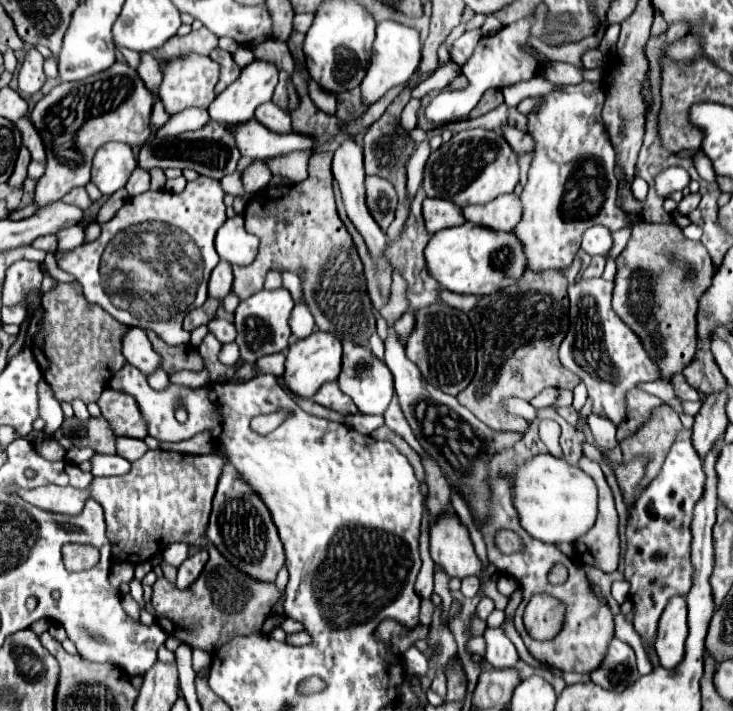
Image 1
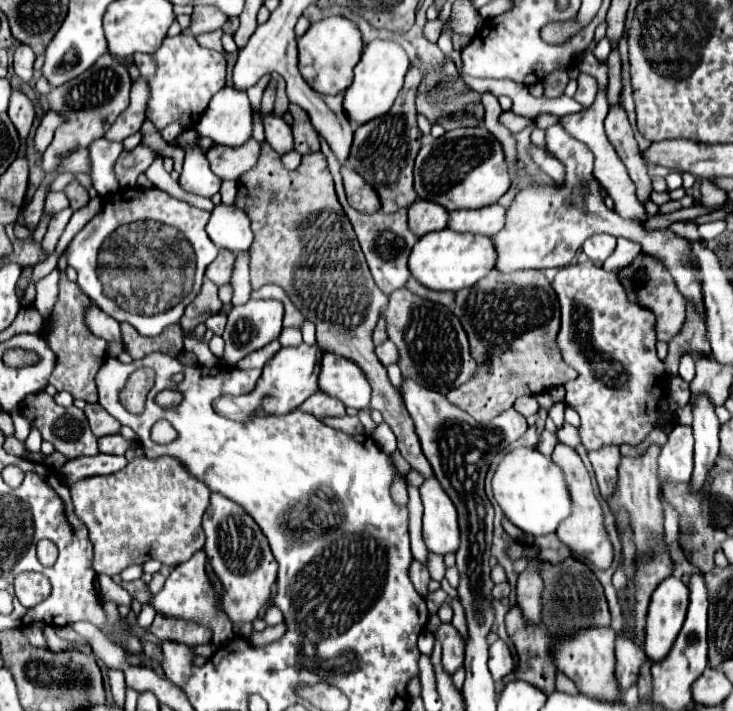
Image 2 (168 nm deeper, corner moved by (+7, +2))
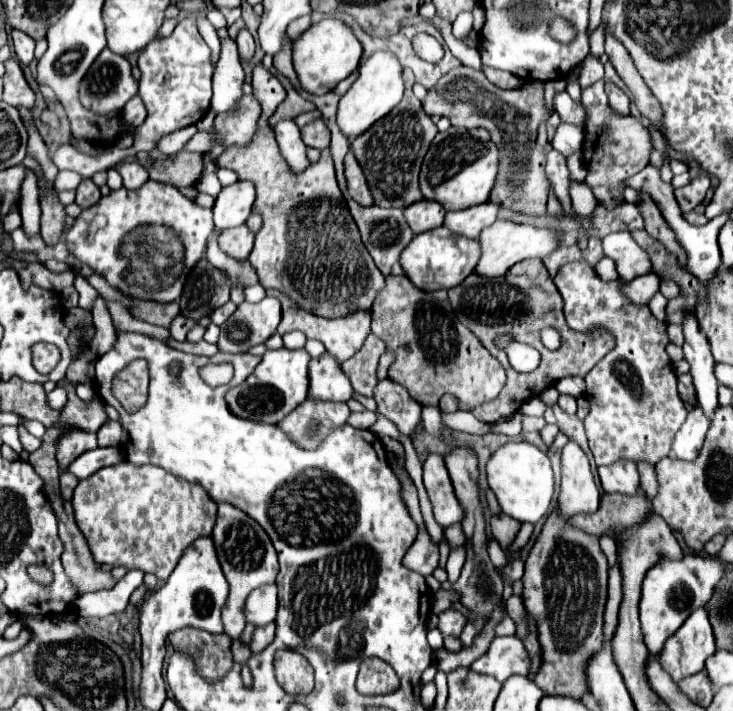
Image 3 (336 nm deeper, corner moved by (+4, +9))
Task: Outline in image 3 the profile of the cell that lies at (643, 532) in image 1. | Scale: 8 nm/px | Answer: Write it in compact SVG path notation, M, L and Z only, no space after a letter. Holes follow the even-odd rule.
M694 407L674 437L672 457L682 461L694 461L700 455L700 447L704 443L708 427L710 427L710 421L704 419L704 413L700 411L700 407Z

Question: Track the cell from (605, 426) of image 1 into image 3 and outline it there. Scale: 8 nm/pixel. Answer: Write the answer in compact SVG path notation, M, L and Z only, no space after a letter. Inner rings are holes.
M616 461L604 467L598 467L602 489L606 493L624 493L636 495L640 491L640 477L634 461Z

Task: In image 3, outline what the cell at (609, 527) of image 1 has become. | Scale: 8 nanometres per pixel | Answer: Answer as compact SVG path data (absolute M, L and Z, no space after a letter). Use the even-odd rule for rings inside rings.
M568 441L562 449L562 481L556 505L558 515L566 521L578 513L596 513L600 507L600 493L588 457L574 441Z

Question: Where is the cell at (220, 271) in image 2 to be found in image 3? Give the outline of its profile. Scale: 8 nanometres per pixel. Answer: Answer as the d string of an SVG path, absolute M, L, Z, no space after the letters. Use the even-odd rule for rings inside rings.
M236 227L222 231L218 237L218 247L236 261L246 261L254 245L254 237L248 227Z

